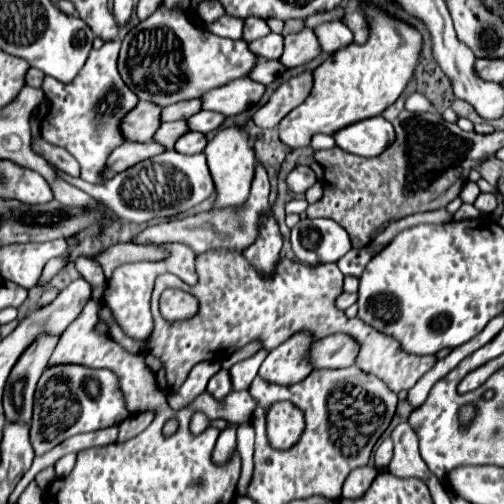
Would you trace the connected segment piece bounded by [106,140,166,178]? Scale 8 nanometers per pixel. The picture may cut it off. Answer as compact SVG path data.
M154 140L152 142L146 142L146 144L142 144L142 142L124 142L122 146L118 146L110 154L110 158L108 158L110 164L108 164L106 176L112 178L114 174L124 172L126 168L130 168L130 166L134 166L134 164L146 160L146 158L152 158L156 154L162 154L164 150L166 148L162 148L162 144L158 144Z

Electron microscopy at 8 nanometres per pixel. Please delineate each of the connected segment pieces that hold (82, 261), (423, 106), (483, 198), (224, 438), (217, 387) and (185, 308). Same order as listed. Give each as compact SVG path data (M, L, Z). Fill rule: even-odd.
M76 258L76 260L74 260L74 266L76 266L76 270L80 272L80 276L82 276L92 288L96 288L96 286L100 286L100 284L106 282L106 278L104 278L102 268L98 266L98 262L92 262L92 260L88 260L88 258Z
M418 92L412 94L412 96L406 100L406 108L412 110L412 112L430 112L430 110L434 110L432 102L430 102L426 96L418 94Z
M480 194L474 202L474 206L482 212L482 214L492 214L496 208L496 196L494 194Z
M228 424L228 428L224 428L218 436L216 442L216 450L214 450L214 460L216 462L226 462L230 452L236 450L236 424Z
M218 370L212 378L210 378L210 382L208 382L208 394L212 396L212 398L216 398L218 402L222 402L230 392L232 392L232 380L230 380L230 374L228 374L228 370Z
M166 290L160 298L160 312L166 320L184 320L194 316L198 310L198 300L182 290Z

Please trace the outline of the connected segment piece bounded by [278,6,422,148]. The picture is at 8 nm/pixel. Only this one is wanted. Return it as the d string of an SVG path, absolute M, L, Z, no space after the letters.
M364 6L364 10L370 18L368 42L362 46L350 44L334 52L314 70L310 96L278 124L280 140L286 146L306 148L310 146L314 134L332 136L348 124L382 114L390 104L396 102L396 98L402 94L402 90L414 76L422 46L420 32L372 6Z

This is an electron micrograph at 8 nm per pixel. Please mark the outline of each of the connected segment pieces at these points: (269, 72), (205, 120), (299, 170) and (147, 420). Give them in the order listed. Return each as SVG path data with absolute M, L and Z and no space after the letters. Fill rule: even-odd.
M256 60L256 66L250 72L250 78L256 82L262 82L262 84L272 84L284 72L286 72L286 68L280 60Z
M200 110L198 114L194 114L194 116L188 118L190 130L202 132L202 134L218 130L222 126L222 122L224 122L224 116L218 114L218 112L210 112L210 110Z
M296 166L296 168L288 174L286 182L288 182L288 188L290 188L294 194L304 194L304 192L316 182L316 176L314 176L312 168L308 168L308 166Z
M145 412L127 418L119 425L120 436L126 438L142 432L149 426L154 417L153 412Z

